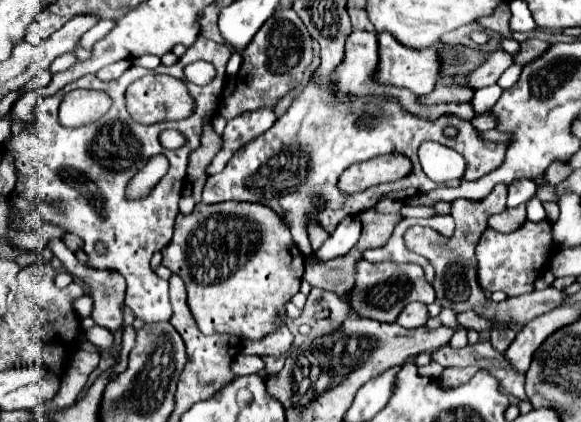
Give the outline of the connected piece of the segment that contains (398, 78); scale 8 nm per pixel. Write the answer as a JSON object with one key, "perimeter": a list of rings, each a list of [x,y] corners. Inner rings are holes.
{"perimeter":[[[386,31],[378,33],[378,41],[380,41],[380,65],[376,79],[380,83],[408,87],[416,95],[426,95],[434,89],[436,81],[440,79],[440,49],[444,47],[444,43],[436,43],[428,49],[412,49],[398,43],[398,39],[394,39],[394,35]]]}

